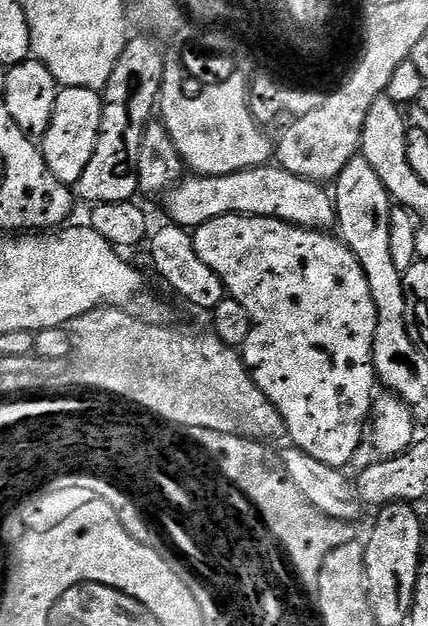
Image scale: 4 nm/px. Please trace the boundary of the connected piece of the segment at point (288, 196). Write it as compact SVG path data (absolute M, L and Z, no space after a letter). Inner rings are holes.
M277 166L249 168L227 176L187 175L165 193L166 212L173 223L193 230L204 222L221 216L274 216L297 228L330 230L338 215L333 195L321 183L308 177L298 177Z

